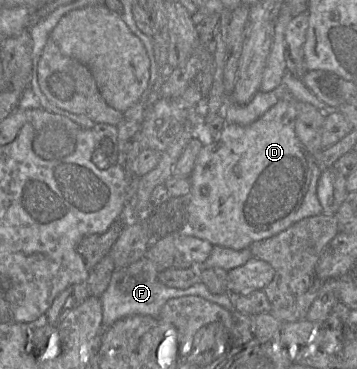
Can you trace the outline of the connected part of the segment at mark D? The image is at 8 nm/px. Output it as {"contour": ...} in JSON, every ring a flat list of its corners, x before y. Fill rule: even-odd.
{"contour":[[280,99,249,125,226,124,220,134,199,151,190,175,187,209,189,234,213,246,242,250,257,241,279,234,296,222,323,213,317,196,322,169,295,132,296,108]]}

